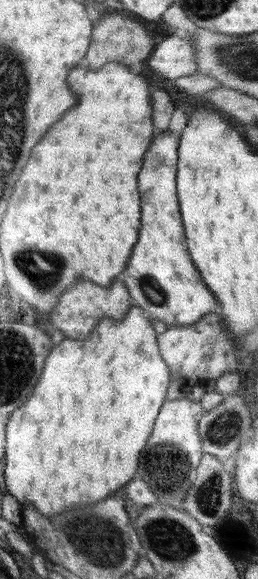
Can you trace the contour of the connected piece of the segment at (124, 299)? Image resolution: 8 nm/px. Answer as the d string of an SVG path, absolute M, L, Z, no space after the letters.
M83 278L71 286L70 290L62 293L47 319L50 317L52 324L61 330L66 338L86 340L103 318L122 320L131 305L130 293L122 281L114 280L110 286L104 288Z

